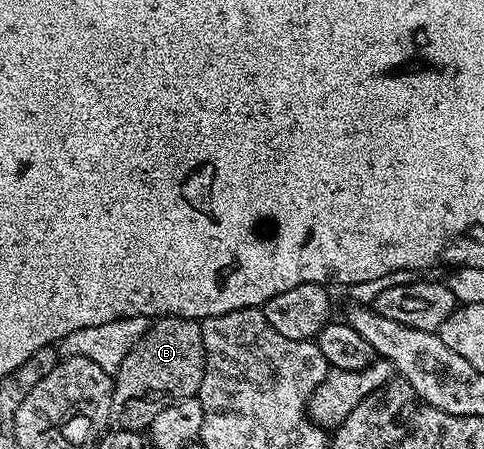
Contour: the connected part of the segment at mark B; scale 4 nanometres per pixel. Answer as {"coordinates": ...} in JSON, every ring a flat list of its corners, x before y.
{"coordinates":[[177,316,153,319,114,374,111,419,115,427,129,432,147,429,166,406,199,393,205,370,206,346,197,321]]}

